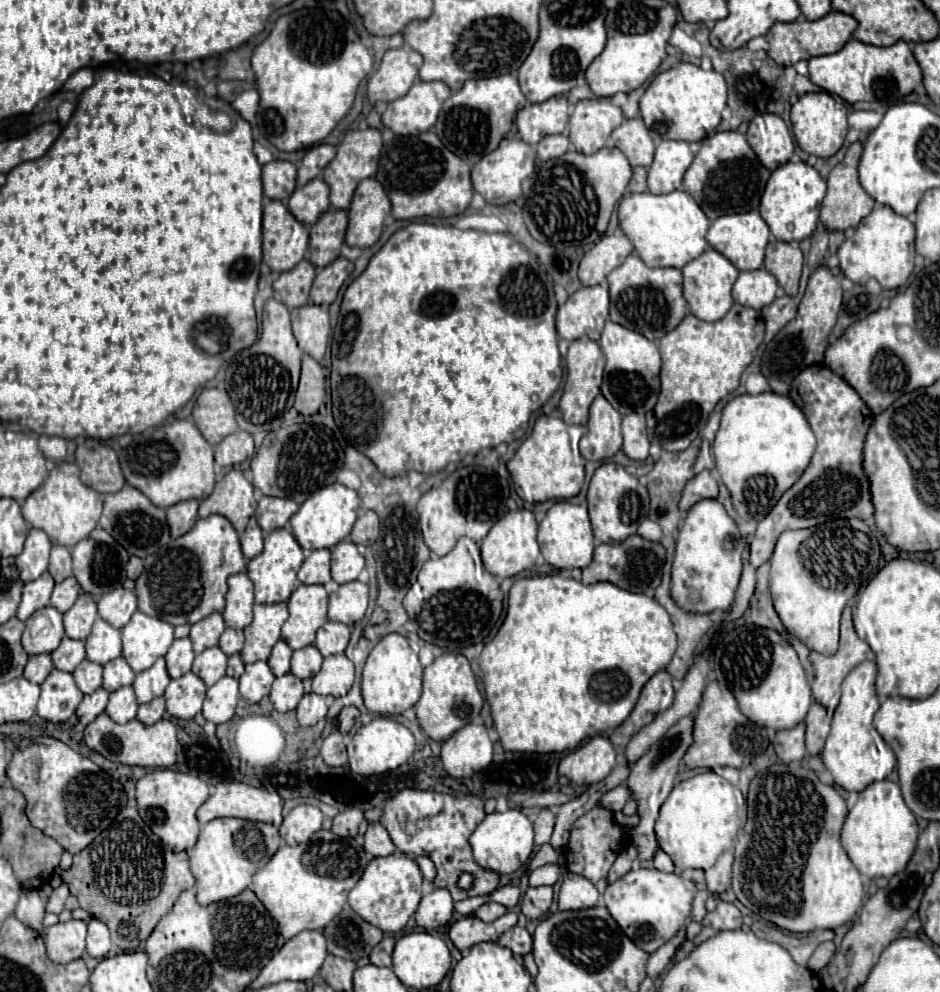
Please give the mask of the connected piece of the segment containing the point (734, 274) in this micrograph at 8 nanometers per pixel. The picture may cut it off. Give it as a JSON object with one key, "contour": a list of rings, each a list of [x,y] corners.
{"contour":[[[707,249],[697,259],[689,261],[683,267],[683,295],[689,303],[691,313],[703,321],[723,319],[723,315],[727,315],[727,311],[733,305],[731,289],[733,289],[737,277],[739,277],[739,269],[715,249]]]}

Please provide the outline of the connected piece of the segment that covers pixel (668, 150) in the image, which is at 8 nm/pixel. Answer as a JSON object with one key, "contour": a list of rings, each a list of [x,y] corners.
{"contour":[[[661,141],[647,173],[649,191],[655,195],[681,189],[683,175],[693,163],[693,151],[685,141]]]}

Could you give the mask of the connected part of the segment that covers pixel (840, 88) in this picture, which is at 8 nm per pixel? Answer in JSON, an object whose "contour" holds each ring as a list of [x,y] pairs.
{"contour":[[[851,39],[841,51],[809,59],[809,79],[827,93],[839,95],[847,103],[887,103],[893,105],[909,95],[921,83],[921,69],[913,57],[911,47],[899,41],[891,47],[875,47]]]}

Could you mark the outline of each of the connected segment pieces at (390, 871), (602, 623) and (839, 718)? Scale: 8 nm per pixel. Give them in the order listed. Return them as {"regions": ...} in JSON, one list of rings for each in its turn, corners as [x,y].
{"regions":[[[[397,853],[389,857],[375,857],[367,865],[367,871],[363,871],[359,883],[351,889],[349,905],[357,915],[367,919],[371,925],[379,927],[381,931],[401,931],[409,917],[417,911],[419,899],[421,899],[421,883],[423,875],[413,861],[413,857]]],[[[539,547],[539,557],[537,557],[535,565],[531,569],[525,569],[525,571],[517,573],[513,578],[513,584],[501,584],[501,590],[509,590],[507,617],[505,617],[501,629],[497,631],[497,635],[485,645],[485,649],[481,653],[481,659],[479,659],[479,665],[481,665],[481,671],[483,671],[485,697],[487,697],[487,703],[491,705],[493,725],[495,725],[495,729],[499,733],[499,741],[501,741],[505,751],[563,753],[563,751],[575,749],[585,737],[593,737],[593,735],[597,735],[601,731],[619,727],[619,723],[623,723],[629,717],[629,713],[633,711],[643,685],[657,671],[665,669],[665,665],[675,655],[677,635],[673,631],[673,623],[671,623],[667,611],[655,599],[651,599],[647,595],[635,595],[635,593],[623,591],[623,589],[615,587],[613,583],[583,585],[583,569],[557,569],[557,567],[553,567],[541,555],[541,547]]],[[[863,661],[845,677],[841,685],[841,701],[831,721],[831,733],[821,753],[823,765],[833,775],[835,785],[843,787],[845,791],[863,791],[869,783],[885,779],[895,769],[893,749],[873,727],[873,715],[879,709],[879,701],[875,695],[875,677],[875,661]]]]}

